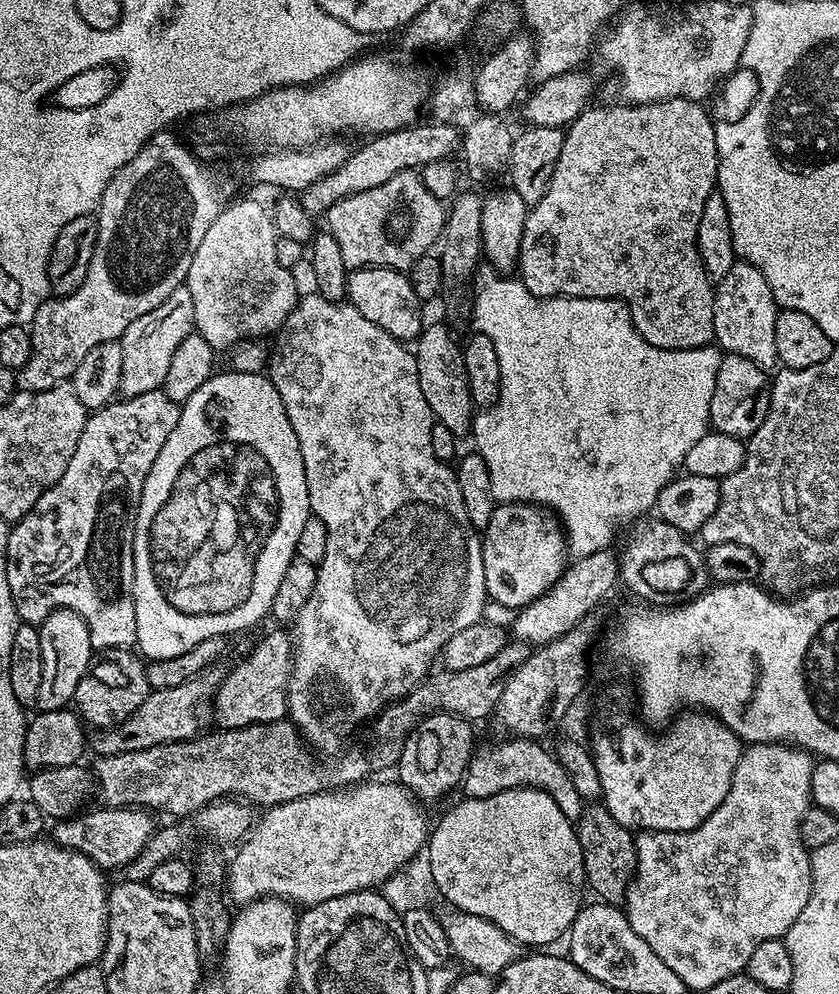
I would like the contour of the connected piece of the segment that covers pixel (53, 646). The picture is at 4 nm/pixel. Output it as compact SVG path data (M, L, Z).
M55 608L38 627L42 642L42 686L36 704L41 712L68 708L76 699L78 682L82 682L94 659L90 630L82 617L69 608Z

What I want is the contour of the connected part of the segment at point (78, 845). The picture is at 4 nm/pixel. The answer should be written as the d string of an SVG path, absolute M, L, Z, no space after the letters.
M96 806L93 812L81 811L51 825L51 839L61 848L69 848L90 858L102 870L116 868L123 870L127 864L134 862L150 838L157 831L158 824L151 820L149 813L143 808L105 808Z

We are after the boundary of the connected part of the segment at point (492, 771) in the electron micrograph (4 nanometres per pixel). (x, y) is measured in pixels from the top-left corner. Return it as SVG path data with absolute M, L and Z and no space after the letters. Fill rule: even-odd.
M504 738L501 744L492 744L475 753L468 762L468 770L462 781L463 795L469 800L474 798L490 798L494 794L502 794L502 790L511 788L543 788L558 802L558 810L566 814L566 818L576 822L586 807L586 801L578 794L570 774L556 761L555 755L543 748L535 739Z

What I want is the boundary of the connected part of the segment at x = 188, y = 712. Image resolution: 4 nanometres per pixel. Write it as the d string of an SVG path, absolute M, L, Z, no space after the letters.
M209 670L196 676L190 682L186 682L182 686L174 686L173 688L158 688L149 691L148 699L142 702L142 706L138 710L134 710L134 714L130 714L130 718L126 718L126 722L121 724L119 728L107 729L96 740L96 756L109 756L110 754L126 754L134 750L150 750L150 746L162 746L163 744L177 744L183 740L195 740L201 731L200 719L203 718L204 706L215 697L217 688L220 687L222 676L216 673L216 670Z

